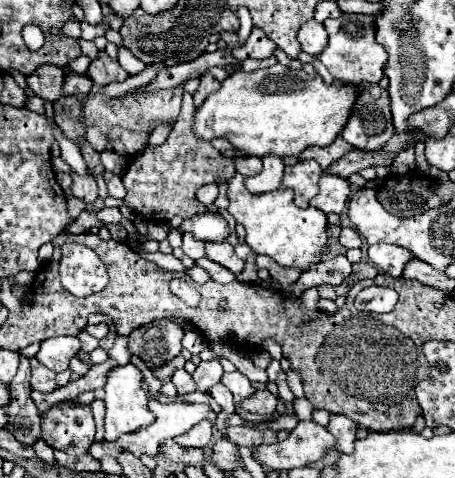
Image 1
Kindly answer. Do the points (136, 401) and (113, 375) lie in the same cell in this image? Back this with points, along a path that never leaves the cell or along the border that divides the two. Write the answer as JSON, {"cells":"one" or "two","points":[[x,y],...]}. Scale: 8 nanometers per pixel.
{"cells":"one","points":[[124,388]]}

